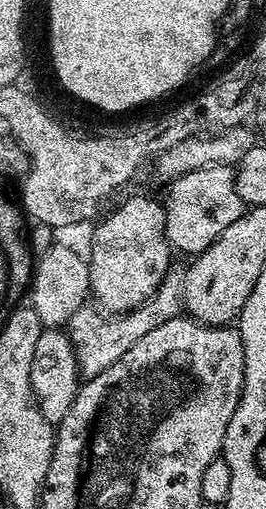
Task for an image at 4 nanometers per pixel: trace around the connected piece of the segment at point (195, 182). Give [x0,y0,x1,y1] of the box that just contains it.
[164,163,244,257]

